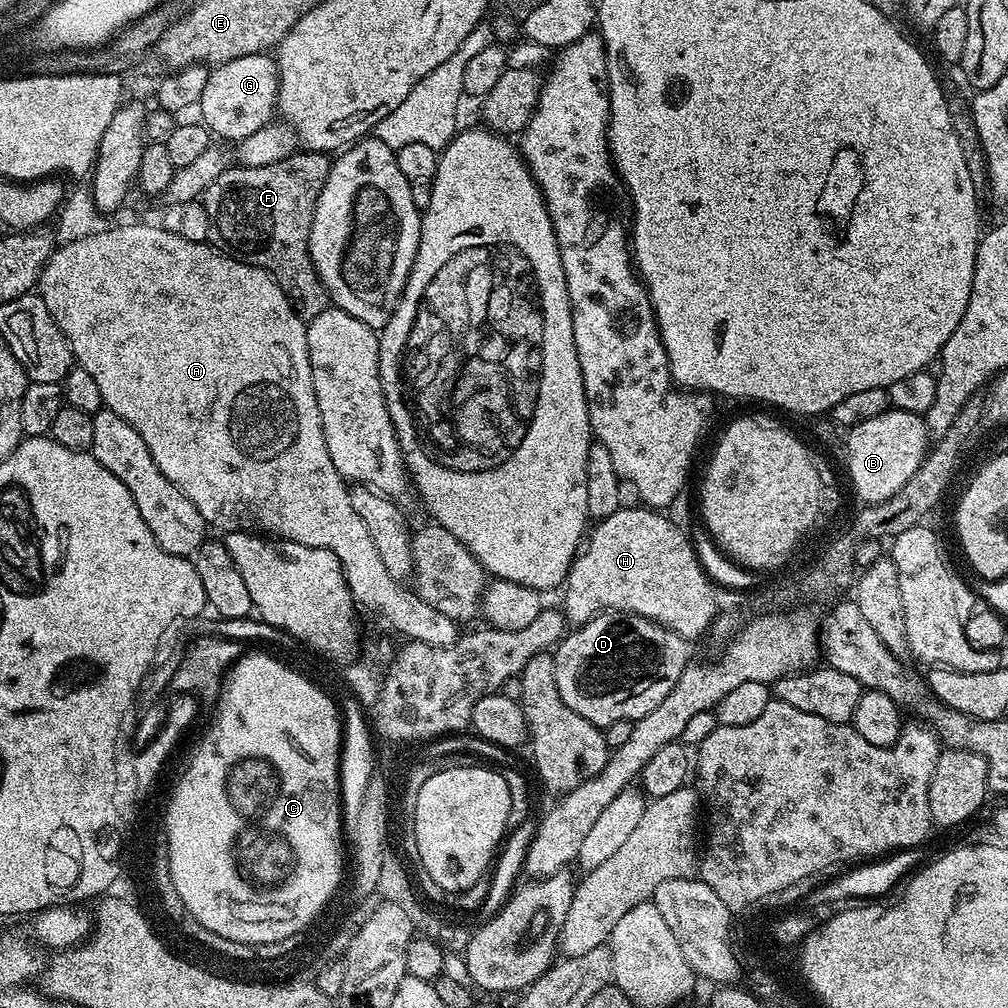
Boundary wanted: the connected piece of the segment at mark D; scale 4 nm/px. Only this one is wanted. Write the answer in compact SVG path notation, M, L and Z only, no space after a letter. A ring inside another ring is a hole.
M601 612L590 622L569 631L556 644L554 659L558 694L562 694L562 702L566 702L574 714L586 718L601 730L619 720L638 721L650 714L670 690L674 690L678 678L682 678L682 670L686 670L690 663L688 648L689 641L650 618L635 616L632 612Z

